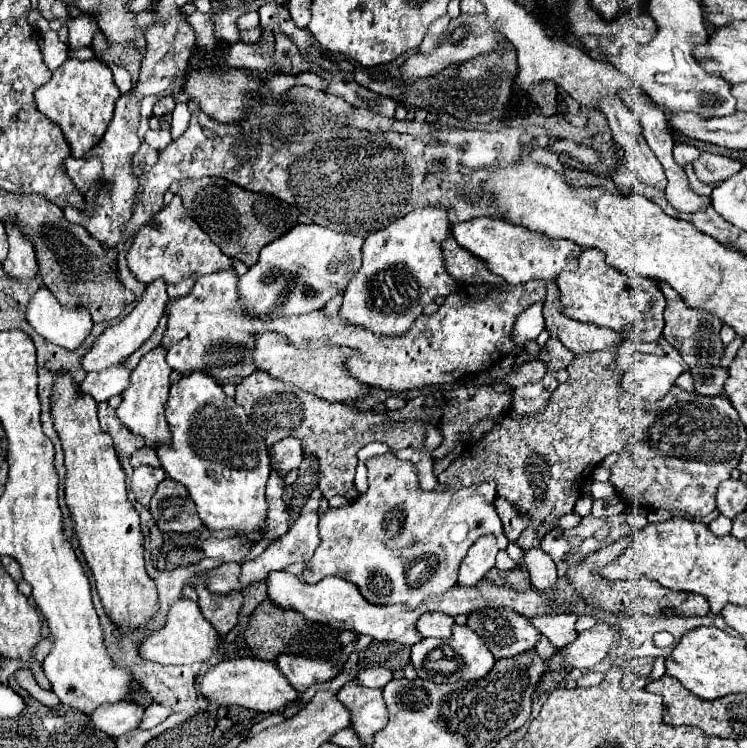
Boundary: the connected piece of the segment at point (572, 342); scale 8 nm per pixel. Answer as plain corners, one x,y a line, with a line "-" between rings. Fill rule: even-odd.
554,280
546,282
546,300
544,300
544,320
546,330
550,330
568,350
574,354
606,350
620,346
624,340
620,334
610,328
598,328
594,324
582,324
564,314
558,286

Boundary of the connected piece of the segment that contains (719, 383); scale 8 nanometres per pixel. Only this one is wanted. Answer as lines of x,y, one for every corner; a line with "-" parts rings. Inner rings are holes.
658,282
658,286
666,298
666,310
664,310
666,326
662,330
662,336
682,354
684,362
690,368
690,374
694,376
694,388
698,394
704,394
704,396
722,394
724,382
728,378
726,368
716,366
716,362
720,362
720,356
722,356
722,340
720,340
722,322
704,310
686,306
684,300
680,298
680,294
674,292
672,288
668,288
666,282

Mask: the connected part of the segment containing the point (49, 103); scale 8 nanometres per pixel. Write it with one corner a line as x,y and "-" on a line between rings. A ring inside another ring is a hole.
68,58
60,68
52,72
52,78
36,90
38,110
62,128
64,138
72,148
72,156
76,158
82,158
90,148
100,142
114,116
114,104
118,98
120,90
114,84
112,70
98,58

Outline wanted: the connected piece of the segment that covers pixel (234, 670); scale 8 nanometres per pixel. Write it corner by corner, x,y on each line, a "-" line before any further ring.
224,658
220,664
208,668
204,674
196,676
200,694
218,706
244,706
256,712
274,712
286,708
296,700
298,692
288,684
280,670
266,660
256,658

